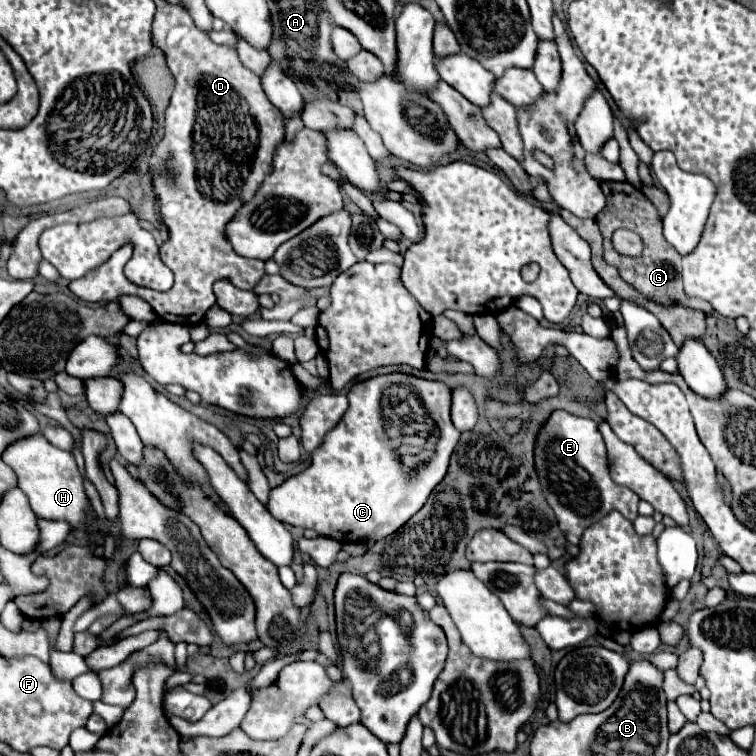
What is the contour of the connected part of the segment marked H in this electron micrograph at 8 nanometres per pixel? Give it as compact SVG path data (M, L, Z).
M42 432L30 434L28 438L12 442L4 454L2 460L16 472L18 476L18 488L28 496L30 508L38 518L46 520L66 520L74 528L84 528L88 522L90 502L84 492L82 476L76 468L74 456L70 452L64 452L56 446L52 446Z

